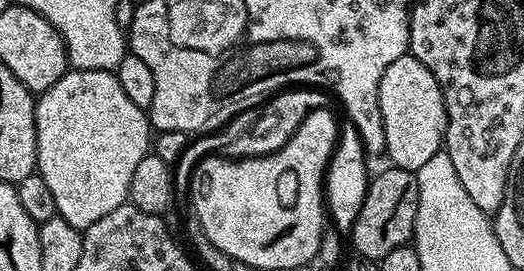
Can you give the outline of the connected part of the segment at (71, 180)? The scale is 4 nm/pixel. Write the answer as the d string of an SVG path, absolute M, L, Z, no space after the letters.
M67 69L66 74L52 84L37 99L36 144L38 165L36 173L44 176L52 197L56 199L58 217L68 220L77 230L86 231L100 216L108 216L112 208L127 205L136 164L152 150L152 127L147 111L142 110L120 88L117 73L108 70Z

